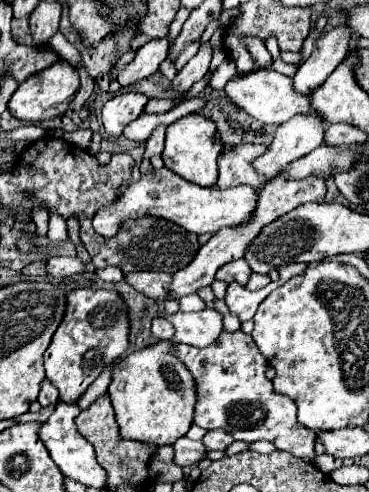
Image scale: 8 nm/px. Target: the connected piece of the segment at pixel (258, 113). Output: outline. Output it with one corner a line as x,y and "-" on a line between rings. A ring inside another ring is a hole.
258,69
258,71
252,71
252,73
244,75
244,77
236,75
232,81
228,81
224,91
236,107
244,109
248,115
252,115
254,119
258,119
262,123
280,125
280,123
288,121
292,115
306,115
306,113
318,115
318,111
312,109
306,95
294,93
292,79
274,71
274,69

